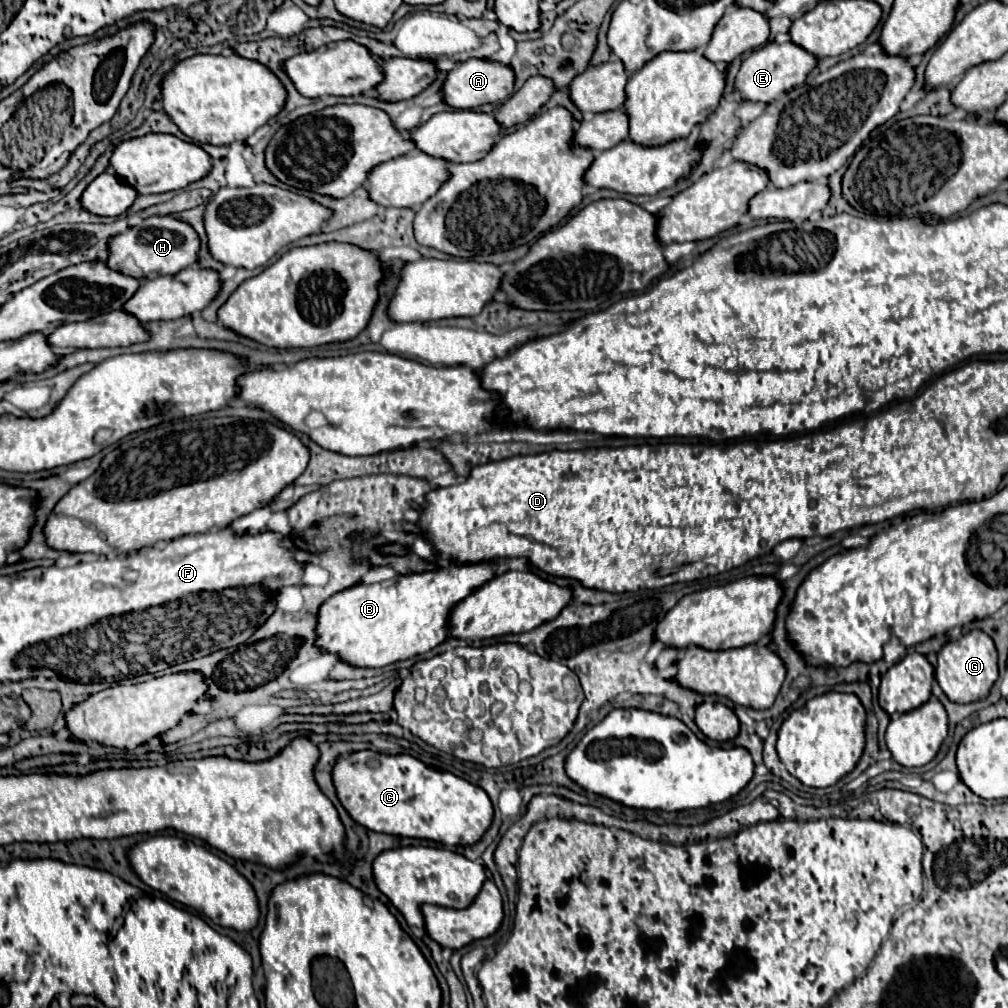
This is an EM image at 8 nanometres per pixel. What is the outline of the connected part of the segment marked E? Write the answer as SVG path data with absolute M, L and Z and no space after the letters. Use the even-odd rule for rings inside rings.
M767 42L763 48L757 48L751 52L743 62L735 76L735 90L739 92L743 102L773 102L783 92L789 92L795 86L801 86L805 82L805 76L817 66L817 58L811 56L801 46L795 46L793 42L785 44L773 44Z

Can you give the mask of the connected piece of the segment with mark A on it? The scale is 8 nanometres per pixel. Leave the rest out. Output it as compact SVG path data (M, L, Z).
M469 58L465 62L459 62L445 78L445 82L441 84L441 92L443 92L443 100L455 108L455 110L471 110L477 108L481 104L489 104L489 102L503 102L505 98L509 98L513 94L513 84L515 84L515 74L509 66L501 66L489 60L477 60L477 58Z

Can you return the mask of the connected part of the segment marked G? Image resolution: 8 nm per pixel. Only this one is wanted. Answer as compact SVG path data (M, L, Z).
M971 630L959 640L947 642L939 652L939 660L935 666L935 678L951 702L969 704L975 700L985 700L991 692L993 682L999 678L997 650L995 650L993 640L983 630Z

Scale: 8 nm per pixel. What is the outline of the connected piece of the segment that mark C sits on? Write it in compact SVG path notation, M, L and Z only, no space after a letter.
M371 750L353 752L349 758L337 760L333 768L333 782L337 788L337 796L343 808L349 812L349 816L365 828L371 828L373 832L385 832L407 838L425 838L441 842L445 846L469 846L479 842L493 822L493 804L483 788L453 776L451 772L433 770L421 760L407 754L385 756Z

